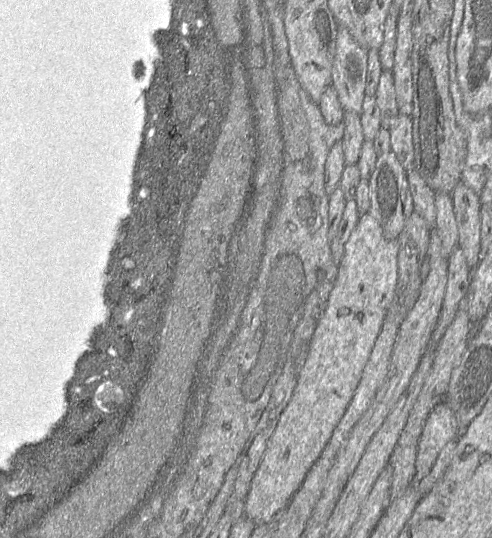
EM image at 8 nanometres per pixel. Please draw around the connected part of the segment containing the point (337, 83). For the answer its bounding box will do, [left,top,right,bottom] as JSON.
[332,26,368,114]

